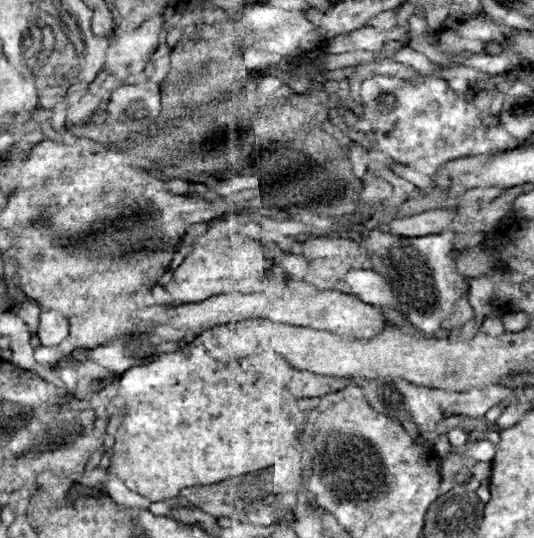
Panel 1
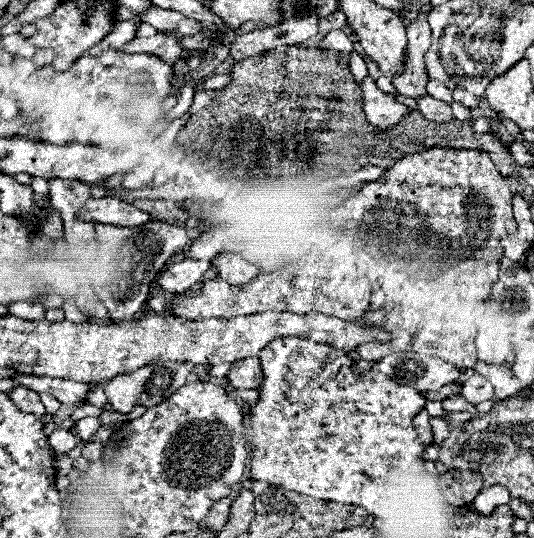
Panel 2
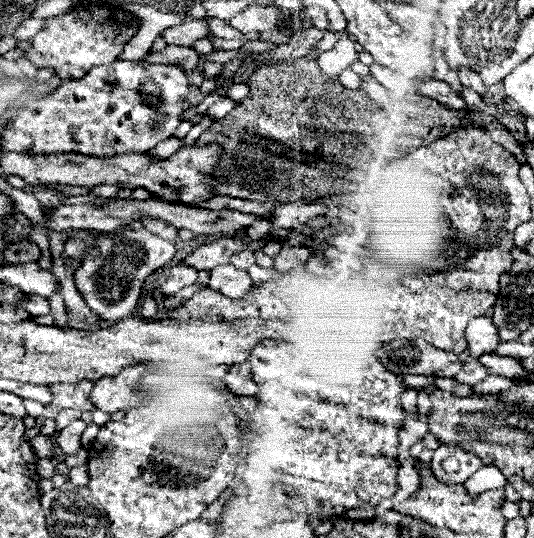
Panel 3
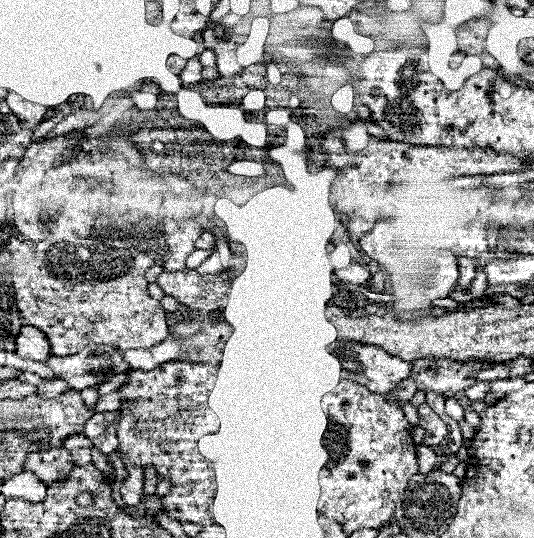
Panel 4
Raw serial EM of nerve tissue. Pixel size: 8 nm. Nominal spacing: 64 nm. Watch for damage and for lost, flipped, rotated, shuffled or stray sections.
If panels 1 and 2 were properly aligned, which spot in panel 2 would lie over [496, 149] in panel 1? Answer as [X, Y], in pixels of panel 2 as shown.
[51, 137]

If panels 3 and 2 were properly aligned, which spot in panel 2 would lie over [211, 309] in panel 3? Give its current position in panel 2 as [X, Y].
[226, 303]

